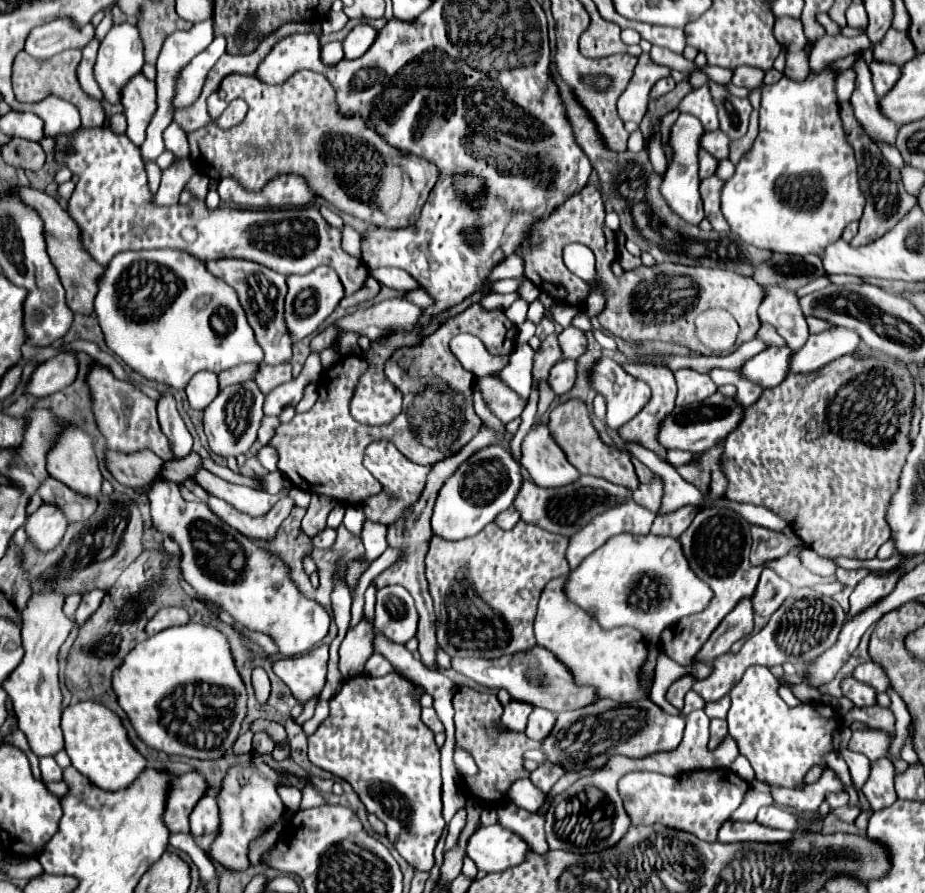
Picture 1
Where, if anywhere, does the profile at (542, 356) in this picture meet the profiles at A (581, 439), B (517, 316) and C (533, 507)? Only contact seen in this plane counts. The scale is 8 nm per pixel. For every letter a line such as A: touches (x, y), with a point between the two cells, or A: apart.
A: apart
B: apart
C: apart

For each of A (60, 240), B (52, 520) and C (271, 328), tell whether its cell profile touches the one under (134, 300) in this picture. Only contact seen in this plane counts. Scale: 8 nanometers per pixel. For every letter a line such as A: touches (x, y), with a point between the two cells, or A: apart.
A: touches (98, 290)
B: apart
C: touches (241, 306)

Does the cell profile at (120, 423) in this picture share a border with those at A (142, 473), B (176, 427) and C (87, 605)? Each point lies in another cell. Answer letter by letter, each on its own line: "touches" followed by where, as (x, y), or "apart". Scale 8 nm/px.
A: touches (135, 451)
B: touches (161, 430)
C: apart

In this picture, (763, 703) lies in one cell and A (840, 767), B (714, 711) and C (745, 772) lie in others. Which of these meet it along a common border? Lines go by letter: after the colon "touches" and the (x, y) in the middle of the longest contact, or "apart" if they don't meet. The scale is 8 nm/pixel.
A: touches (825, 759)
B: touches (729, 707)
C: touches (749, 762)

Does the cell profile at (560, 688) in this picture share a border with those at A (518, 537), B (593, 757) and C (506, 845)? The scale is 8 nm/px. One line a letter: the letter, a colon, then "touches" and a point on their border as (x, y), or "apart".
A: touches (495, 657)
B: touches (577, 708)
C: apart

